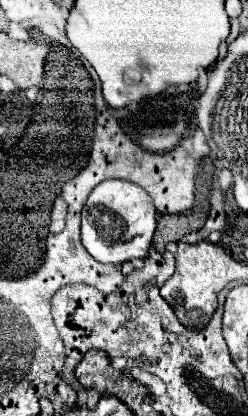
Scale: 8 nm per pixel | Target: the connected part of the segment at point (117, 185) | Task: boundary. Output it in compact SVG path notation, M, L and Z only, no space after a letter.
M103 180L89 194L81 212L81 242L85 250L101 264L119 266L133 258L145 258L151 248L157 226L153 198L139 184L129 180Z

